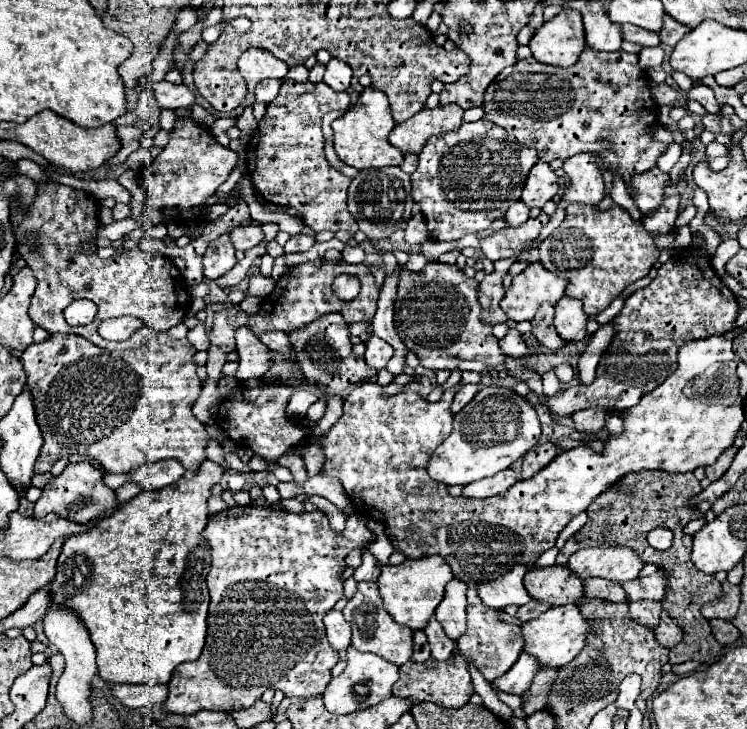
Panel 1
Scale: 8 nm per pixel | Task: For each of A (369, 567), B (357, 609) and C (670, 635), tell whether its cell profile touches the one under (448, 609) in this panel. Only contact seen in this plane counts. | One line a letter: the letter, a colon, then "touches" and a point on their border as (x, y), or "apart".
A: apart
B: apart
C: apart

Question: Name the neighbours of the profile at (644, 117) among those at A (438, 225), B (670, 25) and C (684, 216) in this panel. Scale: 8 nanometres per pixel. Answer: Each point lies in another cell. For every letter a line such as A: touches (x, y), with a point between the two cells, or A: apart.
A: touches (526, 146)
B: apart
C: apart

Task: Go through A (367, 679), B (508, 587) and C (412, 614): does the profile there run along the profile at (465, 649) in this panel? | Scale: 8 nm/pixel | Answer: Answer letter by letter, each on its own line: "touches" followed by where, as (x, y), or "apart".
A: apart
B: touches (490, 607)
C: apart

